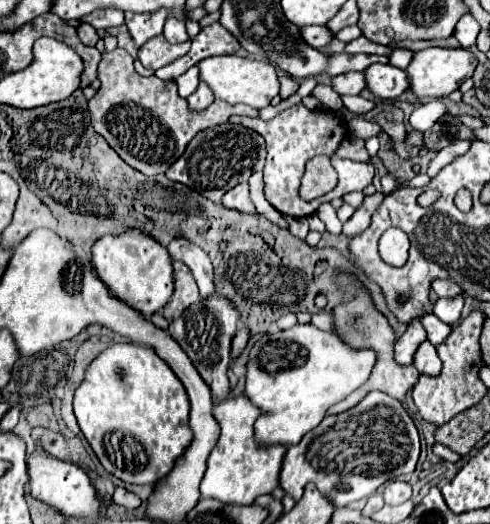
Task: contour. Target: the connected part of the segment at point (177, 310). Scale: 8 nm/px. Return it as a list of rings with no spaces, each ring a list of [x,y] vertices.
[[[173,263],[173,283],[175,291],[171,301],[163,307],[163,317],[167,321],[175,321],[187,307],[197,303],[197,285],[193,283],[193,275],[183,263]]]

